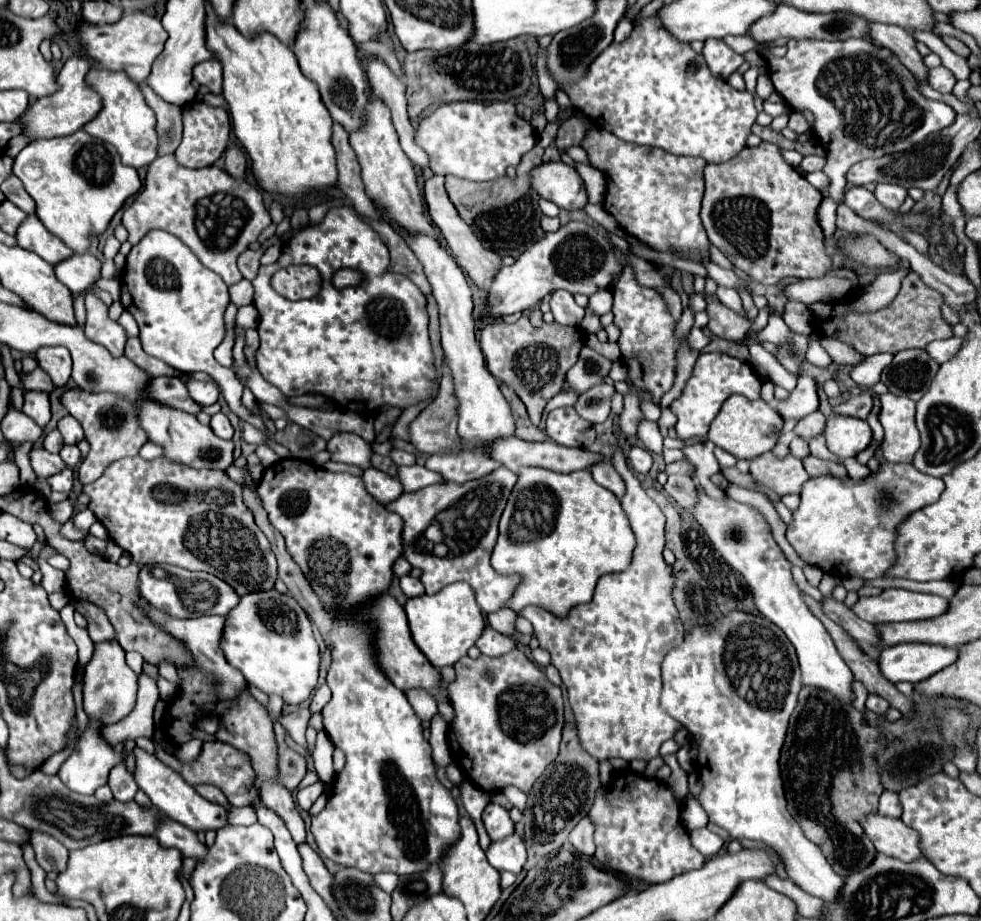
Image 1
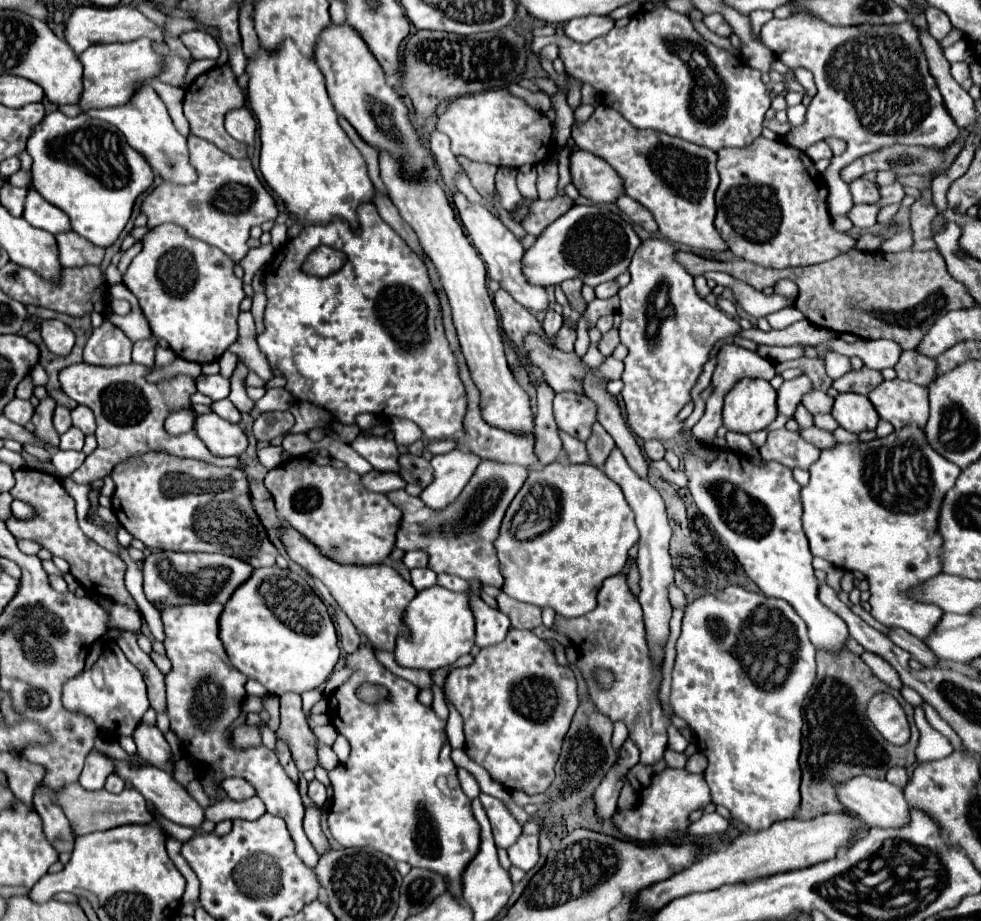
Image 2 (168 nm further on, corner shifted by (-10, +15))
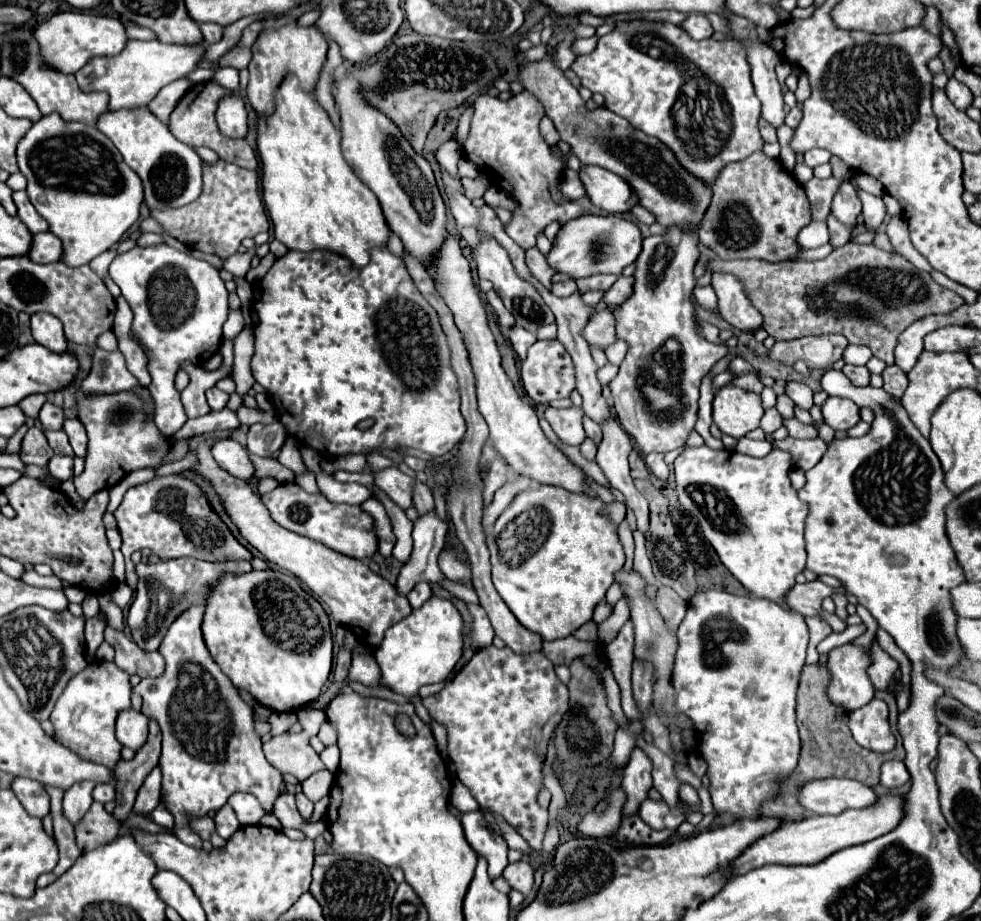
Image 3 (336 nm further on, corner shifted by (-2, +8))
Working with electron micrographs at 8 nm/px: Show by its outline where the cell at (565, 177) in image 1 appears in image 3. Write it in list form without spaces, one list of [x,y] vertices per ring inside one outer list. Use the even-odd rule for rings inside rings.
[[[584,165],[578,171],[578,177],[592,205],[606,213],[626,213],[638,203],[632,187],[622,177],[606,169],[600,169],[596,165]]]

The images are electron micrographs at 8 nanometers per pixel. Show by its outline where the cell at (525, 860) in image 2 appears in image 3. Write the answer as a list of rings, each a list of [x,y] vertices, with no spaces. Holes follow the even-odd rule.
[[[520,859],[516,863],[510,863],[506,869],[504,869],[504,879],[510,883],[510,887],[522,891],[524,895],[532,889],[532,883],[534,883],[534,877],[532,877],[534,869],[532,865],[526,861],[526,859]]]

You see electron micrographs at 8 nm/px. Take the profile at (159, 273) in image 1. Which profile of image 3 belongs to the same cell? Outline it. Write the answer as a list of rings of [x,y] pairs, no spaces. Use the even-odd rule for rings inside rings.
[[[166,243],[152,247],[134,247],[124,255],[118,255],[110,265],[110,277],[120,287],[122,297],[128,301],[134,321],[132,331],[140,337],[140,343],[148,349],[152,383],[148,393],[154,401],[156,427],[174,437],[188,421],[180,399],[174,389],[174,377],[180,369],[180,361],[204,365],[222,343],[222,325],[228,317],[228,291],[224,281],[208,261],[174,249]]]

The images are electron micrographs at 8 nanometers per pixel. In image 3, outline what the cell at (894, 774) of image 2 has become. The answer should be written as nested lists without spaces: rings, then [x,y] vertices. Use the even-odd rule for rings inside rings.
[[[888,761],[882,765],[882,775],[880,775],[880,783],[886,789],[896,789],[902,787],[908,781],[908,769],[902,761]]]

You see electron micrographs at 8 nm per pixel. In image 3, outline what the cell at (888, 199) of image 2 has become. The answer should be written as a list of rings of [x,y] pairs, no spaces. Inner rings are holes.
[[[858,189],[858,197],[862,199],[862,215],[864,215],[864,225],[874,231],[880,227],[884,215],[886,215],[886,205],[882,201],[882,197],[870,195],[862,189]]]

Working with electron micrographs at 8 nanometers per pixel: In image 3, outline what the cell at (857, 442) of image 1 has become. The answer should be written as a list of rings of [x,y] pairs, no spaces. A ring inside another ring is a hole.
[[[830,397],[822,405],[824,423],[828,423],[834,431],[848,431],[860,421],[860,407],[844,397]]]

